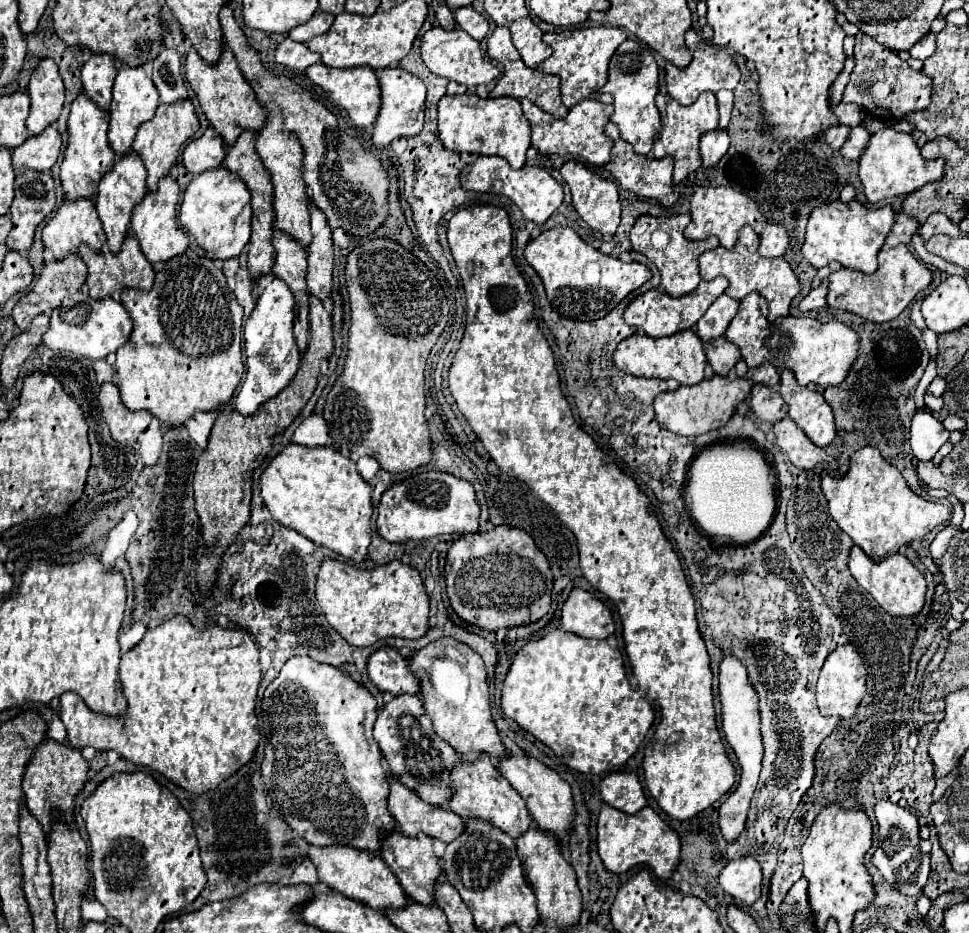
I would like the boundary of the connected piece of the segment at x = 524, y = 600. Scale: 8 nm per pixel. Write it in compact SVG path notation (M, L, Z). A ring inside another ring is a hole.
M509 525L461 535L447 551L447 595L455 613L489 631L537 621L549 611L553 575L529 533Z

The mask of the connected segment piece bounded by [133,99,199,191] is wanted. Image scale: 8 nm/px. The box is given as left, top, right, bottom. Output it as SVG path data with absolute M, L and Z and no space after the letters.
M181 99L181 103L159 103L155 117L149 123L143 123L137 129L135 141L133 141L133 151L137 151L147 167L147 189L155 191L157 181L165 177L171 169L171 165L177 161L179 149L183 143L187 143L199 129L199 119L193 111L193 103L189 99Z

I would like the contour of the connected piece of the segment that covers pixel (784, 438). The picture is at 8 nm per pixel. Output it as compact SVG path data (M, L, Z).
M785 417L781 421L777 421L773 425L773 435L775 435L775 443L789 455L789 461L795 467L801 469L811 469L817 463L827 461L827 453L825 449L813 445L809 441L809 437L795 425L793 419Z

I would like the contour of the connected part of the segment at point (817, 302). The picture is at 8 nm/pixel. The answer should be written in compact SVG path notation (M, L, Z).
M823 279L819 287L811 289L809 295L805 295L805 297L801 299L799 309L801 309L801 311L811 311L811 309L821 309L821 307L825 307L825 303L827 303L827 291L829 291L829 283L827 283L827 279Z

